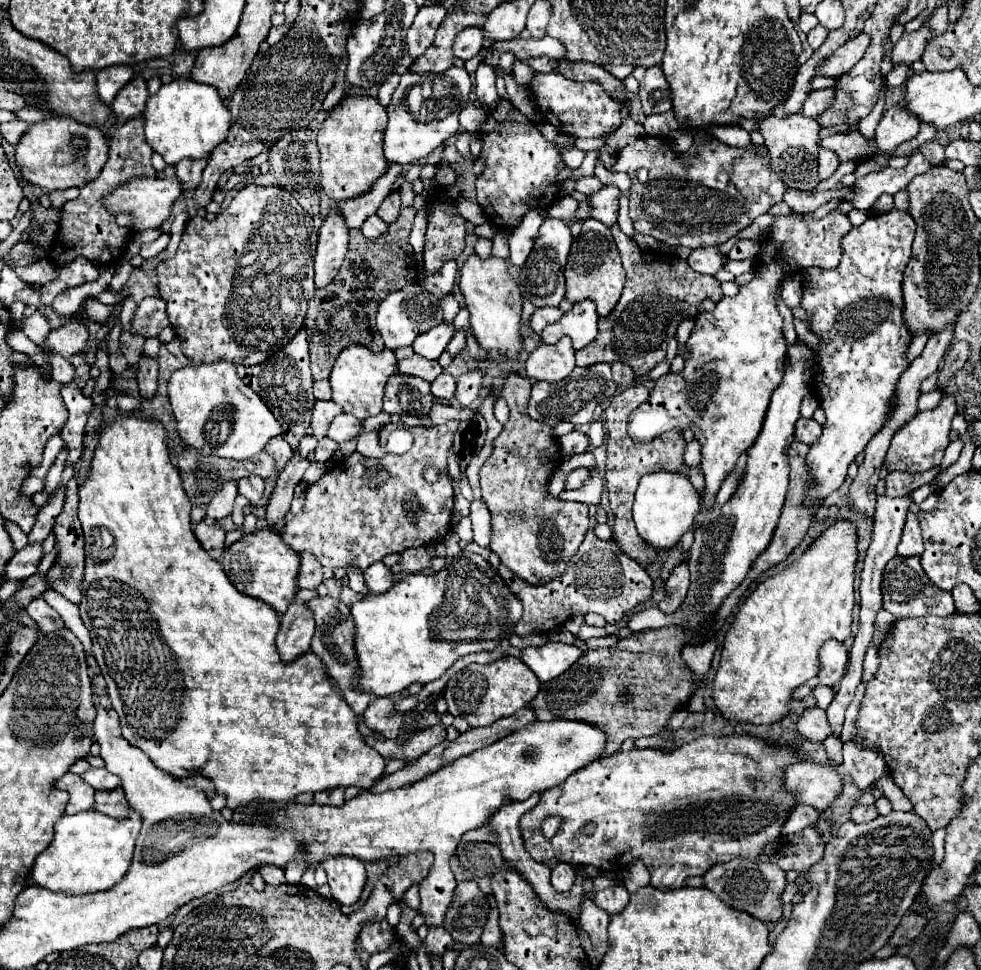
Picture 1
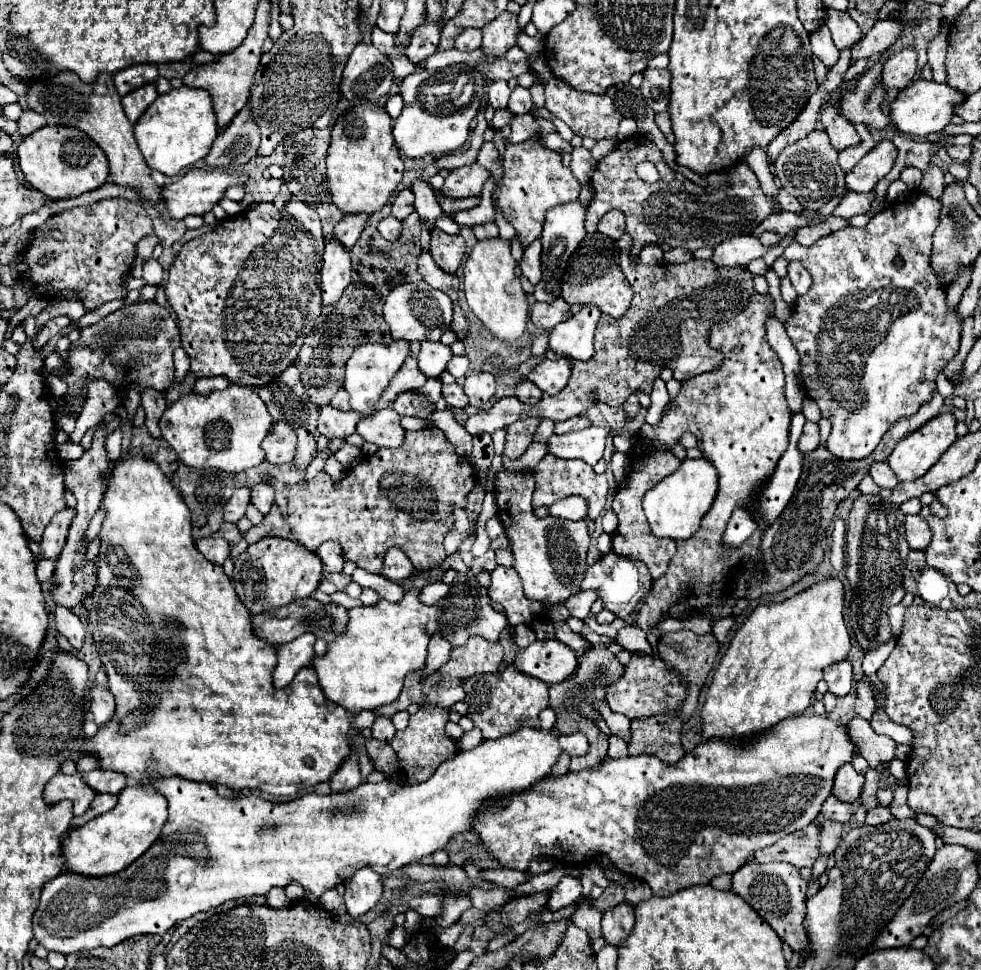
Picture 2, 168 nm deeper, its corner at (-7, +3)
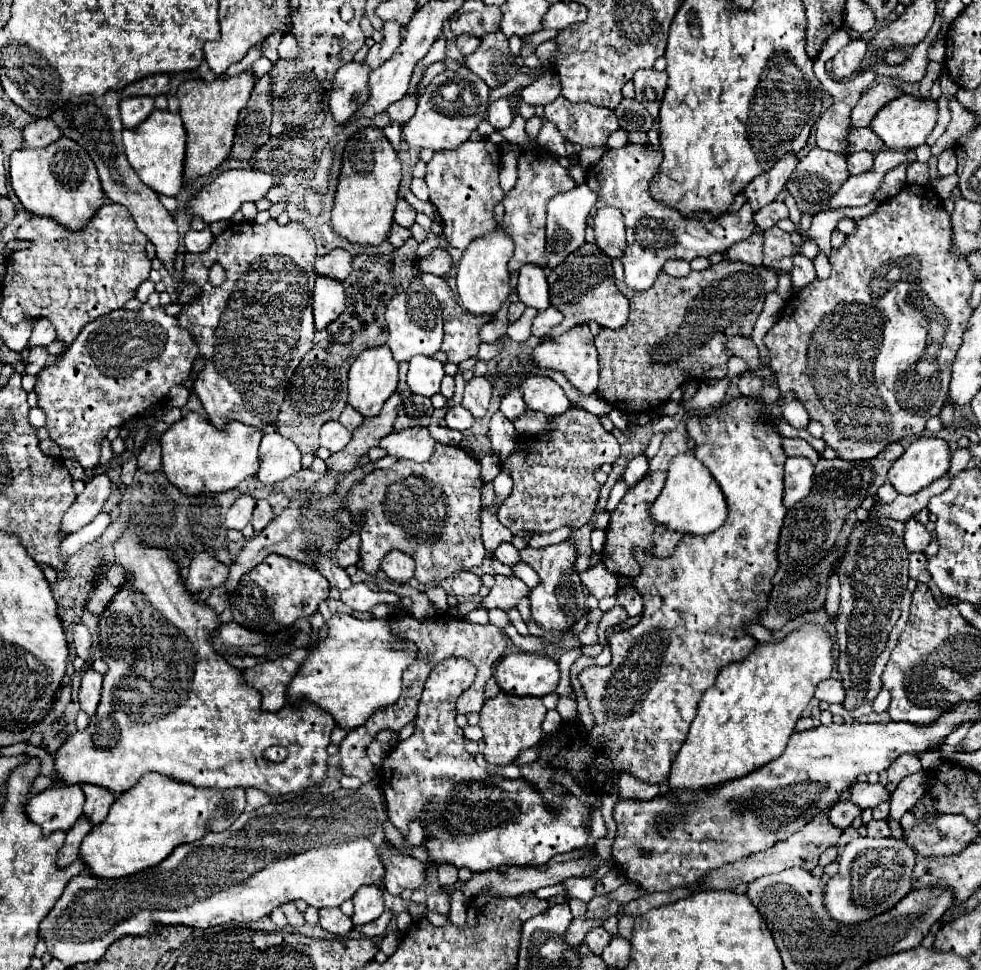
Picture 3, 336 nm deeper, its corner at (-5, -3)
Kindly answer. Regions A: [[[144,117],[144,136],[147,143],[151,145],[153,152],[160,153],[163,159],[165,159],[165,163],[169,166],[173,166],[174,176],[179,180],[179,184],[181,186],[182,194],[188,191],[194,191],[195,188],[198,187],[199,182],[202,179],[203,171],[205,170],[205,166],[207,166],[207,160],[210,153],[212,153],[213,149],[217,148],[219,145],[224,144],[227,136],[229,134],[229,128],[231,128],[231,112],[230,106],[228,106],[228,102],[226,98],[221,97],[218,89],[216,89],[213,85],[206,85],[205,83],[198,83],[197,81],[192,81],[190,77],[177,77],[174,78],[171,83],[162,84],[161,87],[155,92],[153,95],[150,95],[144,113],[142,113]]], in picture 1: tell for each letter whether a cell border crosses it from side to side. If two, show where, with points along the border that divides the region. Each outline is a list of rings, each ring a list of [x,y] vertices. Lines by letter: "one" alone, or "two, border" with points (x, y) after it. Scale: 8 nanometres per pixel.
A: two, border (205, 160), (182, 159), (173, 166)

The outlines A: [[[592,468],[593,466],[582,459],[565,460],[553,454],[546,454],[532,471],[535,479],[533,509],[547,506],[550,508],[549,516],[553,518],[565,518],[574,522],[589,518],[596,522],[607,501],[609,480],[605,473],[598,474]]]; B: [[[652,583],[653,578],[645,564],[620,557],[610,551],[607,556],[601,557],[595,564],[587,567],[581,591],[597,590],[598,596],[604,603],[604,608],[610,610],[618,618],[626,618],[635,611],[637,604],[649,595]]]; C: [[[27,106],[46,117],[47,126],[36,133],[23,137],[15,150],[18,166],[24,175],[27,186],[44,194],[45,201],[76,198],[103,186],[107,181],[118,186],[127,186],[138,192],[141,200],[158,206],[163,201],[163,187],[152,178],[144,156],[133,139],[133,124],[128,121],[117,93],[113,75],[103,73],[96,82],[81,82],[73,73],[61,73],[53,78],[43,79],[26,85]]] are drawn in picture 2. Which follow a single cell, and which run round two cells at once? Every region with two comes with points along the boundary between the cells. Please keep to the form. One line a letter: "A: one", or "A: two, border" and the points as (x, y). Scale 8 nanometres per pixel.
A: two, border (548, 506), (564, 497), (580, 496), (586, 503), (587, 517)
B: one
C: two, border (47, 125), (67, 125), (83, 131), (104, 154), (108, 167), (108, 180)

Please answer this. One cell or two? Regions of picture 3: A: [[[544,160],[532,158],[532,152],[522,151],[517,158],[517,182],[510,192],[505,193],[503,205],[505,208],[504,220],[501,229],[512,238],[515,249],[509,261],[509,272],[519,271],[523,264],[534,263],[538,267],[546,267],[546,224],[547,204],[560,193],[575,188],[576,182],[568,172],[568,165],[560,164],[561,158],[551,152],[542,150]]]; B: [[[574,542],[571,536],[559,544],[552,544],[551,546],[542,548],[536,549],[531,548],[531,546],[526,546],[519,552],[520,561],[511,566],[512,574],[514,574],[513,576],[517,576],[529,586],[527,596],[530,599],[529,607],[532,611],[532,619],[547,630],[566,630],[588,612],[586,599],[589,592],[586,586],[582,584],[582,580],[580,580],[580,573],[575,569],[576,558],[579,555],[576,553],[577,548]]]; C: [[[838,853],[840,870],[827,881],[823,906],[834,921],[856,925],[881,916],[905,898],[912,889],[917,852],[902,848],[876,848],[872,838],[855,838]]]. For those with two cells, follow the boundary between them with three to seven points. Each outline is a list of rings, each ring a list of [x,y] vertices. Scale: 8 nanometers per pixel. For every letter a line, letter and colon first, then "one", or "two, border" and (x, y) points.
A: one
B: two, border (520, 561), (527, 563), (539, 578), (537, 584), (529, 589)
C: one

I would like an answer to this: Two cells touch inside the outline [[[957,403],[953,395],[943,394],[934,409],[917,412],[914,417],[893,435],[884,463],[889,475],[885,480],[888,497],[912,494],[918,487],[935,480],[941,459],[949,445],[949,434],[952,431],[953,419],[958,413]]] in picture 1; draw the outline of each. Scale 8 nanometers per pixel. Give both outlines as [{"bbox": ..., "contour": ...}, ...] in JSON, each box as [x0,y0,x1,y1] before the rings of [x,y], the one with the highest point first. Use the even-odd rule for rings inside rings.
[{"bbox":[884,394,958,473],"contour":[[[943,394],[943,397],[934,409],[917,412],[914,417],[903,425],[893,435],[890,447],[886,453],[884,463],[888,471],[904,471],[906,473],[928,472],[938,468],[941,459],[949,445],[949,434],[952,431],[953,419],[958,413],[957,403],[953,395]]]},{"bbox":[885,468,938,497],"contour":[[[938,468],[928,470],[928,472],[906,473],[904,471],[890,471],[885,480],[888,497],[912,494],[918,487],[935,480]]]}]

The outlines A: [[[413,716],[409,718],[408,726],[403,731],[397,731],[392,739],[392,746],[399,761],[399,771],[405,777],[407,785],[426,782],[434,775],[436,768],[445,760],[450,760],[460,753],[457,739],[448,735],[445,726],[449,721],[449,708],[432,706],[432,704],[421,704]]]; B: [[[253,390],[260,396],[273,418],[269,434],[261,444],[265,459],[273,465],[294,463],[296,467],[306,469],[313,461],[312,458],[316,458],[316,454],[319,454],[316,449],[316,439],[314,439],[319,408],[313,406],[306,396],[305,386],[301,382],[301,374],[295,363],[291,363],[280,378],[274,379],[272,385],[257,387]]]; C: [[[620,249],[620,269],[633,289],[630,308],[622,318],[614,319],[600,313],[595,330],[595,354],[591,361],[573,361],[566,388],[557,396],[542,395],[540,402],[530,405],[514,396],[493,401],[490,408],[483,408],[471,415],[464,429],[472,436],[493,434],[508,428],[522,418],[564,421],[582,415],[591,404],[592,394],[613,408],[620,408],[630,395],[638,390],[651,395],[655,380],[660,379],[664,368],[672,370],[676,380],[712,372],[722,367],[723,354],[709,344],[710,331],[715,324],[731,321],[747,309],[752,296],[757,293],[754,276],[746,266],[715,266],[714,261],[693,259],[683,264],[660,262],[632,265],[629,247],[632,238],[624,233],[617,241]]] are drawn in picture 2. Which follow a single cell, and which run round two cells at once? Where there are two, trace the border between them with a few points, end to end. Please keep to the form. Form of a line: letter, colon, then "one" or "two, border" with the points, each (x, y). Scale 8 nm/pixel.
A: one
B: two, border (273, 421), (282, 419), (295, 431), (296, 446), (293, 462)
C: one

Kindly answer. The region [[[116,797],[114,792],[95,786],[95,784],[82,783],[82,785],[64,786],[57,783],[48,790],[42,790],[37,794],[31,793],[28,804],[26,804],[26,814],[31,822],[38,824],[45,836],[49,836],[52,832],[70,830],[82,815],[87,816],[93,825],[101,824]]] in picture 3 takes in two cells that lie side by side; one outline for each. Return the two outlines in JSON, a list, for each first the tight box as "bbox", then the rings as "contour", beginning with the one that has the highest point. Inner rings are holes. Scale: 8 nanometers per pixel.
[{"bbox":[26,783,86,836],"contour":[[[58,783],[37,794],[31,793],[26,804],[26,814],[38,824],[45,836],[52,832],[67,831],[83,815],[86,795],[81,785]]]},{"bbox":[81,783,117,824],"contour":[[[82,783],[81,785],[86,795],[85,804],[83,805],[83,815],[93,823],[101,824],[108,815],[112,804],[114,804],[117,795],[114,792],[95,786],[95,784]]]}]

